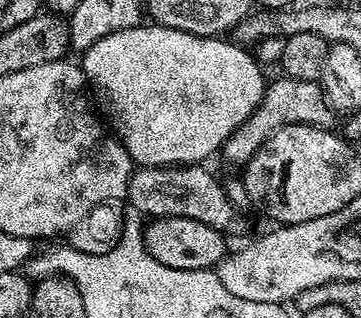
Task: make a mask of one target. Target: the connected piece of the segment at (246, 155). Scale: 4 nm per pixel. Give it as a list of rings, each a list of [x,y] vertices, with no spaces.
[[[280,75],[278,79],[272,84],[270,81],[264,87],[263,97],[257,110],[253,110],[253,114],[249,114],[247,121],[237,126],[237,130],[223,143],[221,156],[224,156],[229,163],[239,164],[238,166],[248,164],[253,154],[257,154],[257,150],[263,148],[267,137],[272,136],[278,128],[290,124],[312,124],[314,128],[330,129],[331,123],[337,119],[336,113],[327,102],[327,93],[324,92],[322,83],[314,80],[298,80],[284,75]]]

